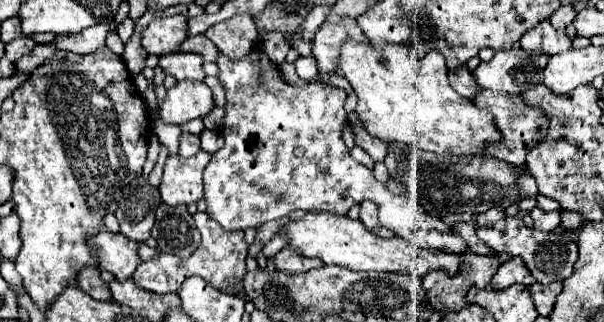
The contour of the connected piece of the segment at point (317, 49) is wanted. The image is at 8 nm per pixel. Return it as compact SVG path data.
M343 17L337 25L325 21L313 37L313 55L317 59L319 71L321 73L333 73L337 71L337 57L339 57L339 47L343 43L343 39L357 39L357 41L365 41L367 37L361 33L361 27L357 25L355 19L351 17Z

